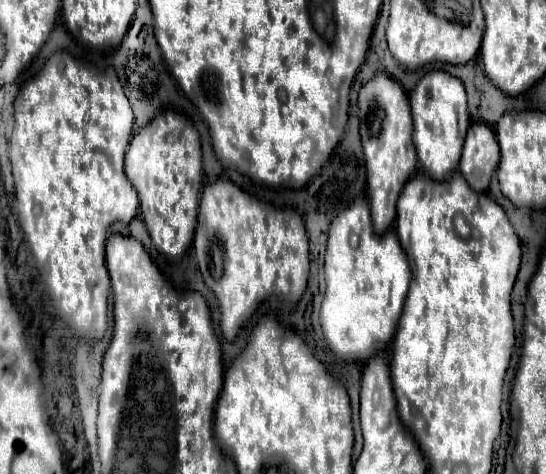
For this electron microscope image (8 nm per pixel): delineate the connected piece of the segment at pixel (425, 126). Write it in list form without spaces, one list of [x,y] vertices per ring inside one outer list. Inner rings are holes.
[[[435,69],[427,73],[417,87],[409,93],[411,111],[413,111],[413,143],[417,147],[417,157],[423,169],[437,181],[443,181],[449,173],[453,173],[459,165],[465,133],[469,127],[469,113],[467,113],[467,95],[463,81]]]

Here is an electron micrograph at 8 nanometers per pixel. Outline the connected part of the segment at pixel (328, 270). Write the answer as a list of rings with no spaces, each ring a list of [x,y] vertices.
[[[365,195],[355,197],[335,221],[329,225],[329,241],[325,253],[325,299],[321,305],[321,329],[329,349],[343,359],[369,359],[379,349],[385,349],[391,341],[399,313],[403,311],[403,301],[407,299],[407,285],[411,283],[411,265],[407,265],[407,253],[399,249],[399,239],[395,231],[389,229],[383,235],[377,235],[371,221],[371,207]]]

